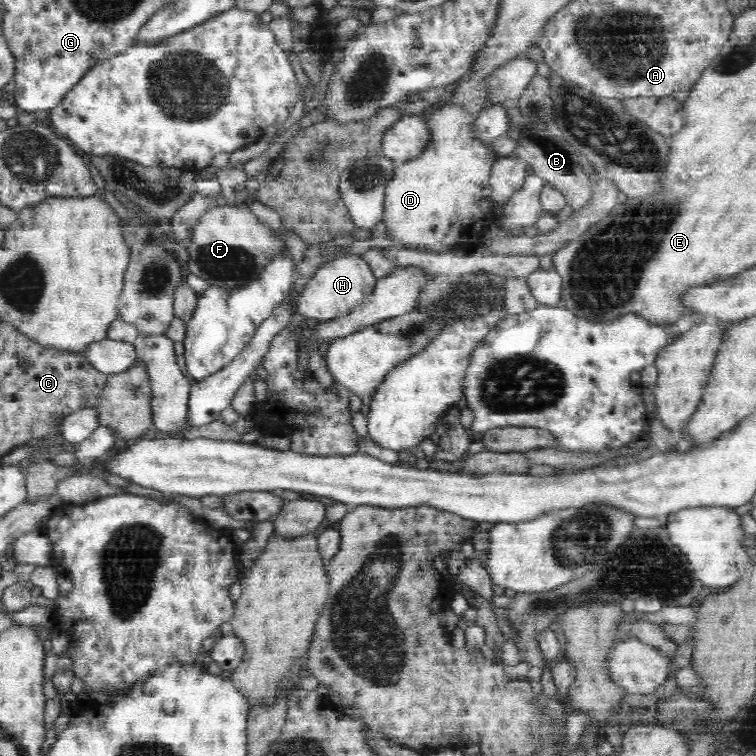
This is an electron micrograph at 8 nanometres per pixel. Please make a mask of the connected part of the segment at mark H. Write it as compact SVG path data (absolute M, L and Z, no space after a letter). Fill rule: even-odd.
M338 254L336 258L322 265L305 284L297 298L296 312L319 322L350 315L376 286L375 272L360 255Z

